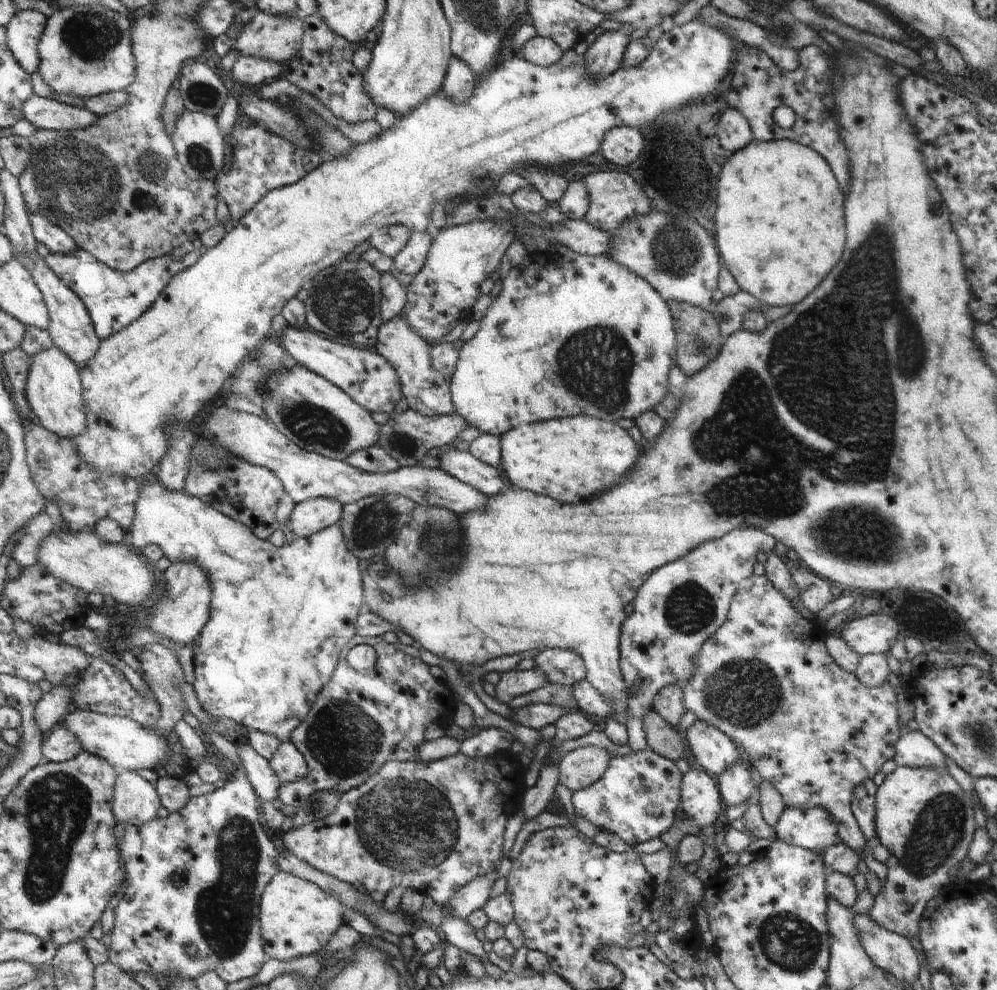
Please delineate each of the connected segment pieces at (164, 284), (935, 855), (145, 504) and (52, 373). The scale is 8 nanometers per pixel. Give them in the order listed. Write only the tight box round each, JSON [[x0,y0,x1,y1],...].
[[47,248,205,340],[867,768,977,940],[129,472,365,742],[25,348,89,440]]

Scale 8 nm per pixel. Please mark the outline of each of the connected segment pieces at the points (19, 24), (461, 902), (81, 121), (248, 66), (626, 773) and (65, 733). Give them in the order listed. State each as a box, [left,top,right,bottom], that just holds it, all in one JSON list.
[[7,10,49,76],[417,868,499,926],[23,94,101,132],[233,58,285,88],[571,748,681,848],[43,724,85,764]]

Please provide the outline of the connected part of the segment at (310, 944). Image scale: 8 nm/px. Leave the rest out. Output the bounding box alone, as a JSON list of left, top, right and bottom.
[261,872,345,960]

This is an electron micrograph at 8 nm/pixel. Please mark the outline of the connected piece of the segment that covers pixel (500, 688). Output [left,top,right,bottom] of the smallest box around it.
[495,668,551,704]

